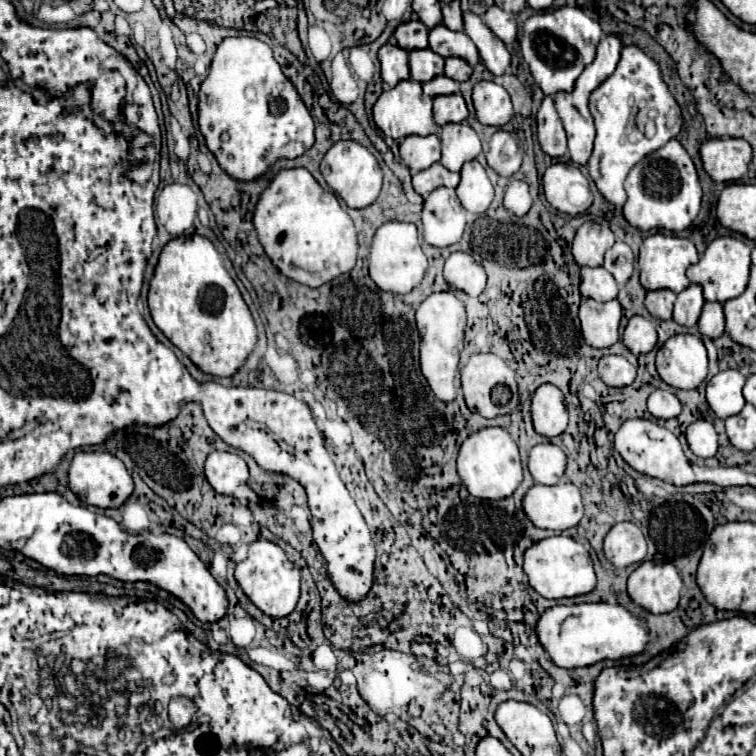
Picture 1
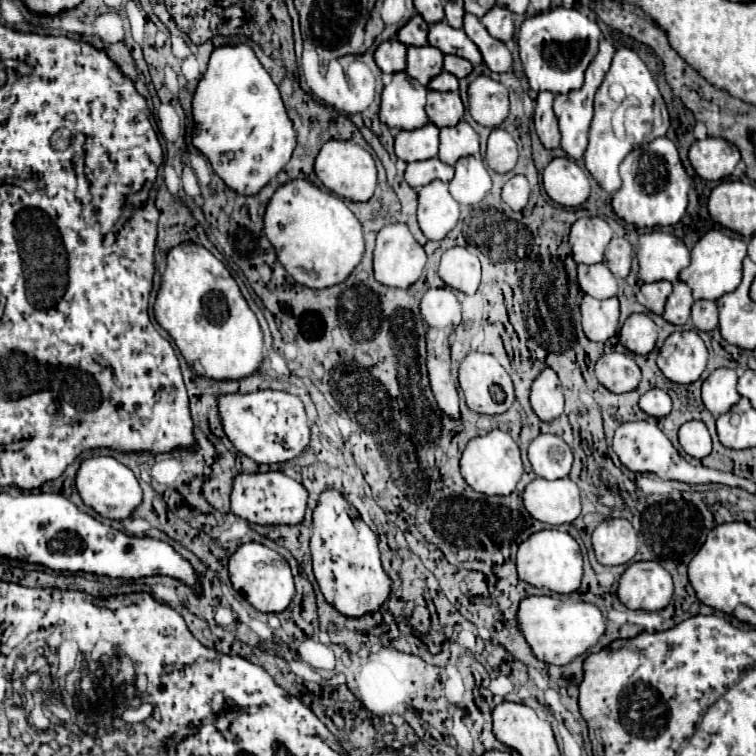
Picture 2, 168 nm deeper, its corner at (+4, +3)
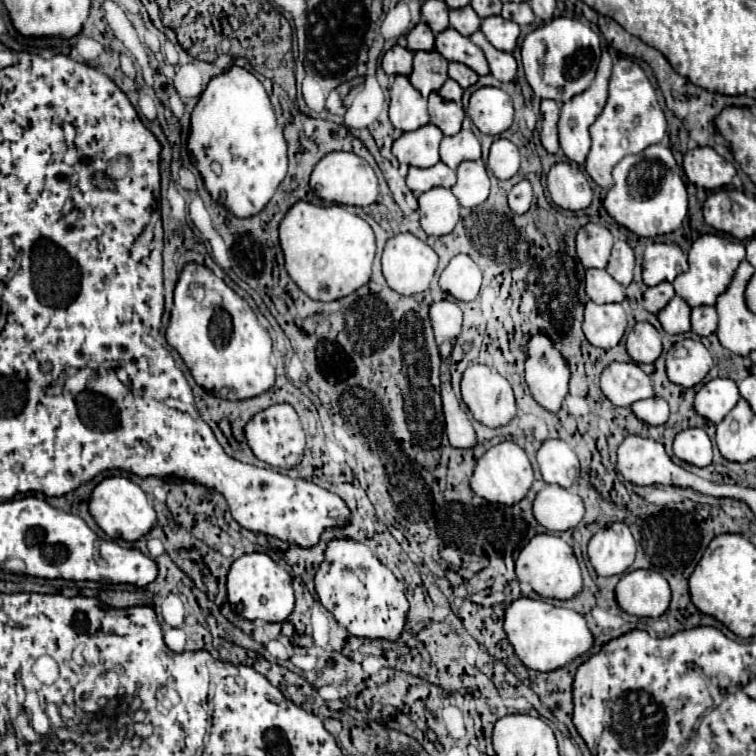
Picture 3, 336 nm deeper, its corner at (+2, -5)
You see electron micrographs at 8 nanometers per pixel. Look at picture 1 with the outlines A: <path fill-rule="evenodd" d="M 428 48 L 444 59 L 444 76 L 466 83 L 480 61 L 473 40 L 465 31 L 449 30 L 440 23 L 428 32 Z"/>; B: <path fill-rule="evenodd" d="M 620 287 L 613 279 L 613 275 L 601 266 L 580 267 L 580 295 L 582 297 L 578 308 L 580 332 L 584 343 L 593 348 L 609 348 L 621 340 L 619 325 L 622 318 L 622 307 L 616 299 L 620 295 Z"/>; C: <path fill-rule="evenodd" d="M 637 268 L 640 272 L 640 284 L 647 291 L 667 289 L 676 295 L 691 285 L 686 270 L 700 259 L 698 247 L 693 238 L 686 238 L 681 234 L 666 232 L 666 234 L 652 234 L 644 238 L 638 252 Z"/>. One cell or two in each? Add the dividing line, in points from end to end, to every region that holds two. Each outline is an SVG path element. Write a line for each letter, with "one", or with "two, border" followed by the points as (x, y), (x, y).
A: two, border (444, 59), (447, 56), (462, 57), (472, 67)
B: two, border (582, 297), (591, 297), (602, 302), (608, 299), (615, 299)
C: one

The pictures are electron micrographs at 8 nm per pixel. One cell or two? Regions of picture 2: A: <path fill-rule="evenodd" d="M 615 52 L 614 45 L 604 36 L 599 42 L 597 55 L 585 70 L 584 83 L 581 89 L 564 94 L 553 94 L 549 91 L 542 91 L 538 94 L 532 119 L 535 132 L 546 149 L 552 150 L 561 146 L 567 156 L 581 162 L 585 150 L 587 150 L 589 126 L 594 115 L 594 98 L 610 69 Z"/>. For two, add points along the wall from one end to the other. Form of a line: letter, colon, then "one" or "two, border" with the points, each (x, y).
A: two, border (554, 94), (552, 109), (560, 132), (560, 145)

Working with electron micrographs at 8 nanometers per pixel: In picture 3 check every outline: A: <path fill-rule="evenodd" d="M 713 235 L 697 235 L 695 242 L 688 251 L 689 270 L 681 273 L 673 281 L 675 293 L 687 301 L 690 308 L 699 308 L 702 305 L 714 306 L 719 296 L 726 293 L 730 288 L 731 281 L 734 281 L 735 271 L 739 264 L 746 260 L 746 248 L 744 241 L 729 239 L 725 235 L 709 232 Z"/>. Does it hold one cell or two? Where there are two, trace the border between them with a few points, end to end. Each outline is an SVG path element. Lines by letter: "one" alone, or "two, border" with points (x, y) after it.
A: one

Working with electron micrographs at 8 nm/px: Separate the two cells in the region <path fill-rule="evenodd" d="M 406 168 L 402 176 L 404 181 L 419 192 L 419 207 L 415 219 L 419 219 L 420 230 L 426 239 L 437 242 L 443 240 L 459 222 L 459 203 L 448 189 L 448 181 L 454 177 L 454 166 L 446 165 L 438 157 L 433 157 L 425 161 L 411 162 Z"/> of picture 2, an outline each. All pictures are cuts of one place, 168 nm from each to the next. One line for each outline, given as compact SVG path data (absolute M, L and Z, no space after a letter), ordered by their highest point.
M438 157L411 162L406 168L402 177L415 190L421 189L431 181L441 180L448 183L454 177L454 166L446 165Z
M441 180L431 181L424 185L419 192L419 207L415 219L419 219L419 227L426 239L433 241L443 240L444 237L456 228L459 222L459 203L451 195L448 189L448 183Z

